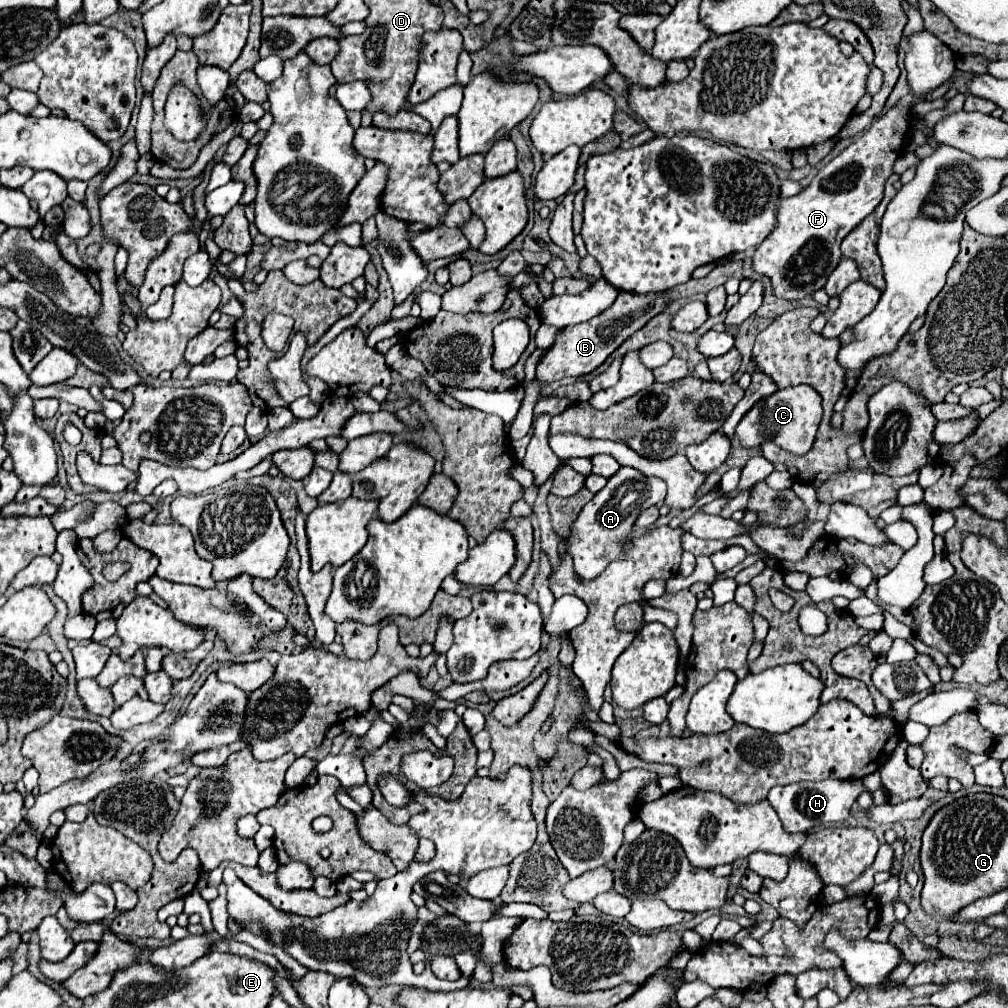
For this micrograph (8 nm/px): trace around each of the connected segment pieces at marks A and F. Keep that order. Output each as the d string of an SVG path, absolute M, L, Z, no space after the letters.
M621 468L619 472L615 472L607 480L607 486L601 492L597 492L589 504L583 506L577 522L573 524L573 532L567 538L567 550L573 556L575 572L587 580L597 578L611 560L623 554L621 544L627 542L625 538L635 526L635 518L649 506L663 502L665 492L667 486L661 478L645 476L635 468Z
M907 94L895 108L877 118L857 142L823 166L801 194L779 202L777 228L771 230L755 250L751 264L757 274L771 280L777 298L801 300L825 286L843 256L839 250L841 240L871 214L883 198L883 184L893 174L893 162L903 154L905 140L911 132L907 114L913 104L915 100Z

